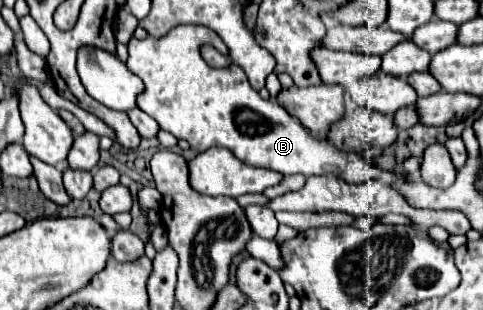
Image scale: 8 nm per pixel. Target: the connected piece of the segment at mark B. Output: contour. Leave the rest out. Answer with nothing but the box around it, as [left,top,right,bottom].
[128,26,380,182]

